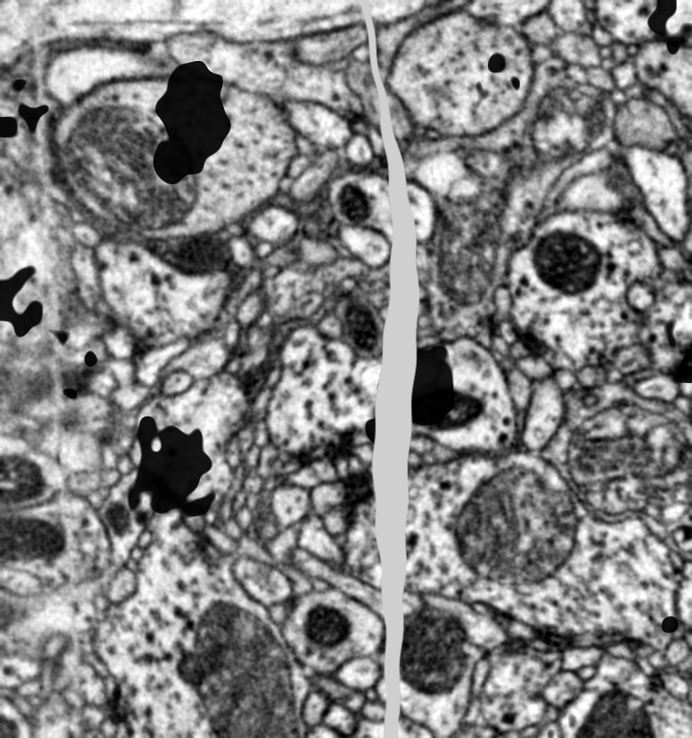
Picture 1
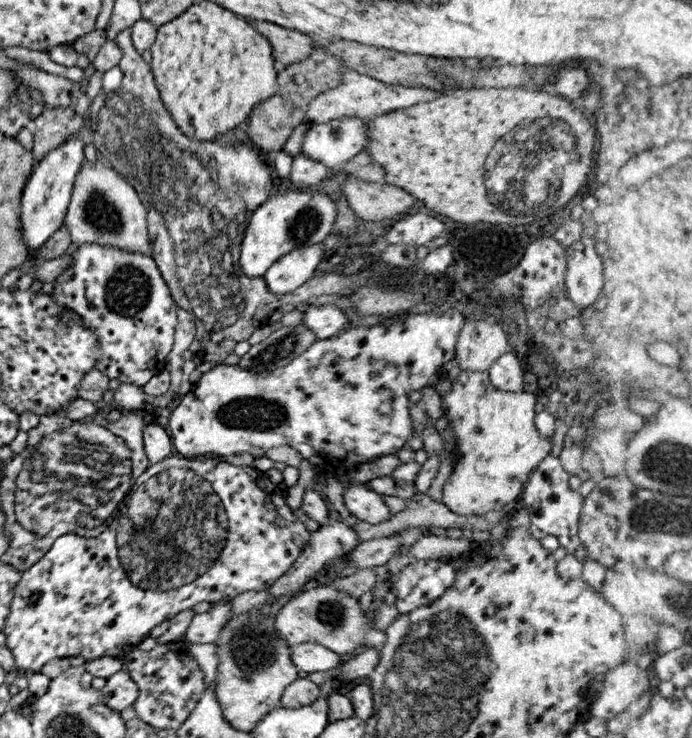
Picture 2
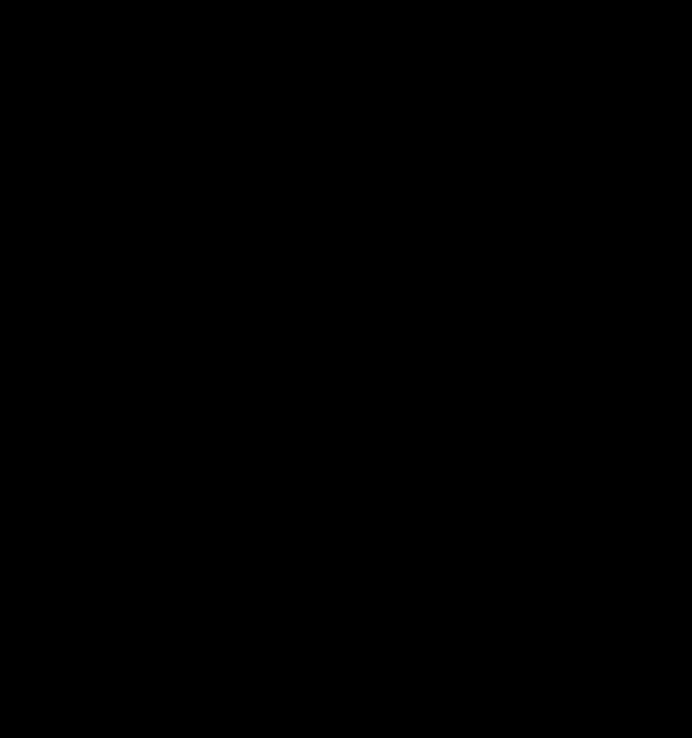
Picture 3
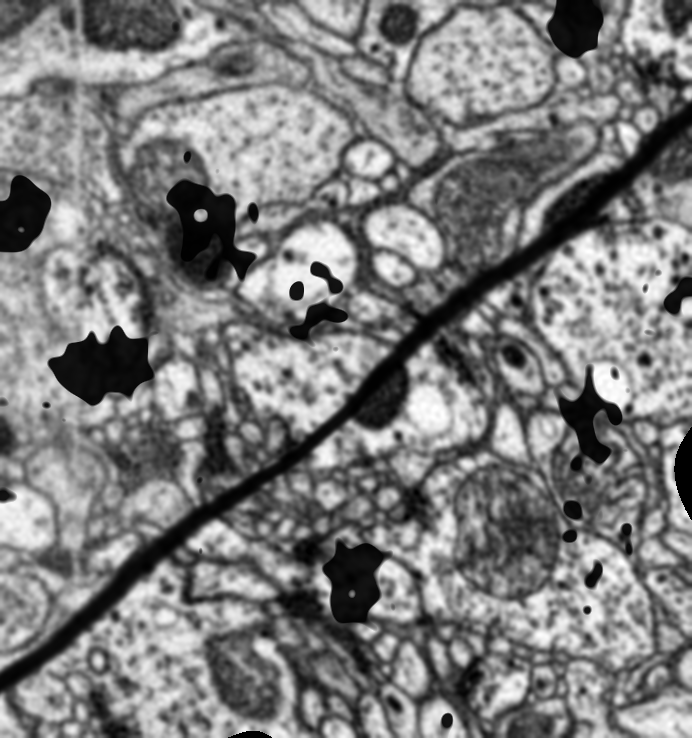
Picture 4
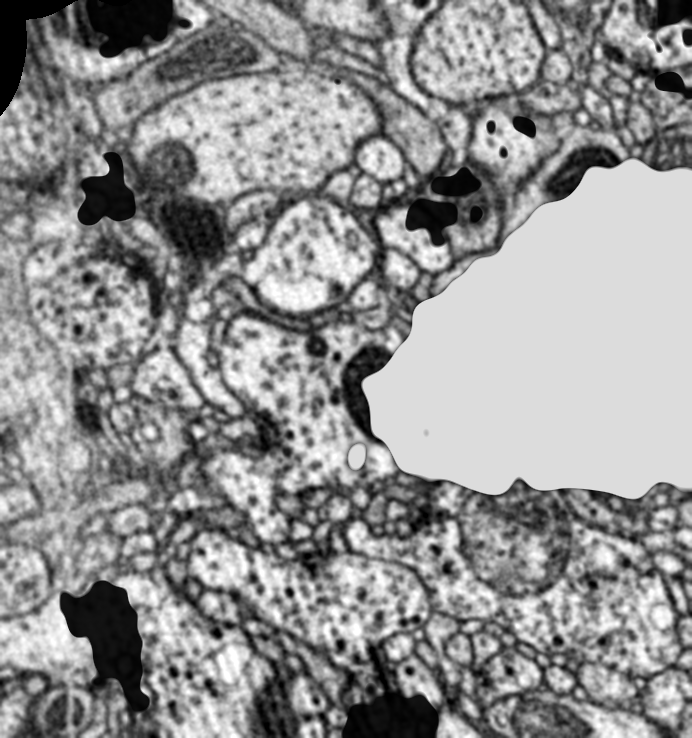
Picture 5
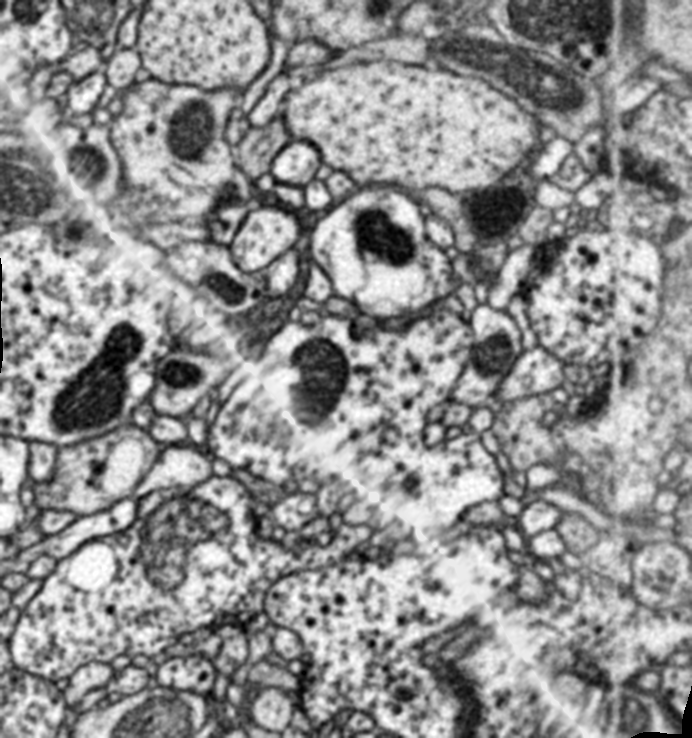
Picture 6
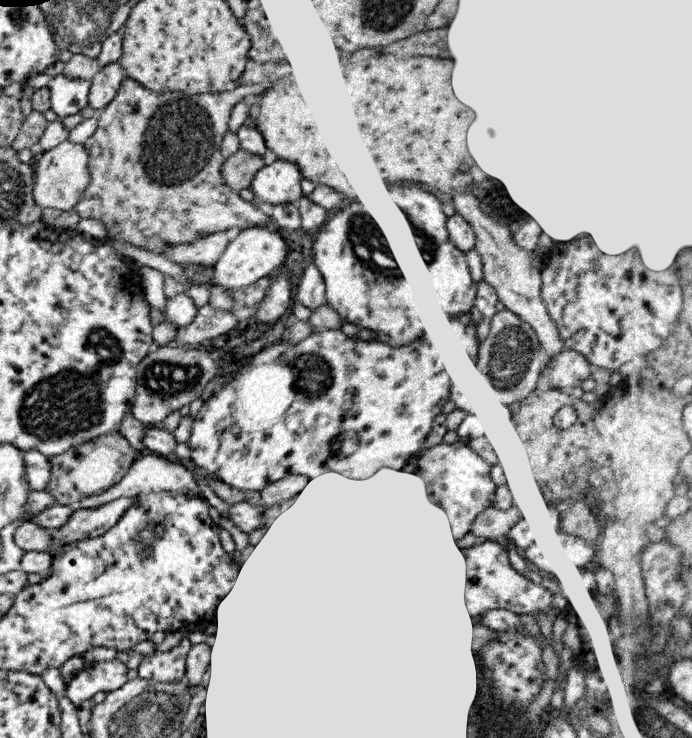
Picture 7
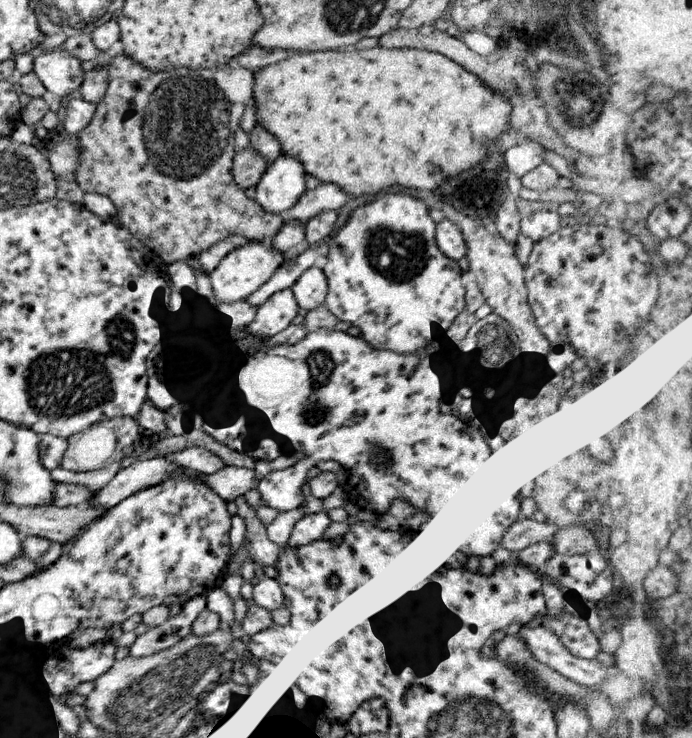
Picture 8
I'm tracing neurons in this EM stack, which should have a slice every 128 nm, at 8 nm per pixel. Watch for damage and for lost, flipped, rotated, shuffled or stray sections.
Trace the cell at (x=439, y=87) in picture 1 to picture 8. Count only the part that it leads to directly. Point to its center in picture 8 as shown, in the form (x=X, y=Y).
(x=178, y=14)

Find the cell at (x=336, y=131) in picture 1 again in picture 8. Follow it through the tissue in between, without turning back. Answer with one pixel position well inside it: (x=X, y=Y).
(x=285, y=180)

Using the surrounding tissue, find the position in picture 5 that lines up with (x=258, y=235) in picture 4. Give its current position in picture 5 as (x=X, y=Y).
(x=262, y=216)

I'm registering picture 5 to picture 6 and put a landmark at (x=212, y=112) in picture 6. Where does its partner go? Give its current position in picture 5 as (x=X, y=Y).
(x=474, y=118)

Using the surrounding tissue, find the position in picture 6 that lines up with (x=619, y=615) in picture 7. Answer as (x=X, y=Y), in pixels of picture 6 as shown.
(x=607, y=612)

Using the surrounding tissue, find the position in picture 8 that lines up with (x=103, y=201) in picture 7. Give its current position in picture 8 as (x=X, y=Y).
(x=114, y=185)

